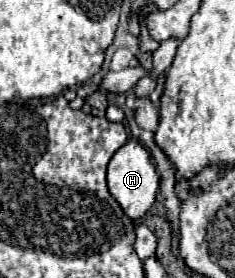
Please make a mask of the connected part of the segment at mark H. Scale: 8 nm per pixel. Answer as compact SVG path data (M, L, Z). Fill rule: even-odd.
M129 141L111 157L107 165L107 187L113 199L121 205L121 209L125 211L129 219L137 221L151 209L151 205L155 203L157 189L159 189L159 175L149 159L149 153L145 151L141 143Z

